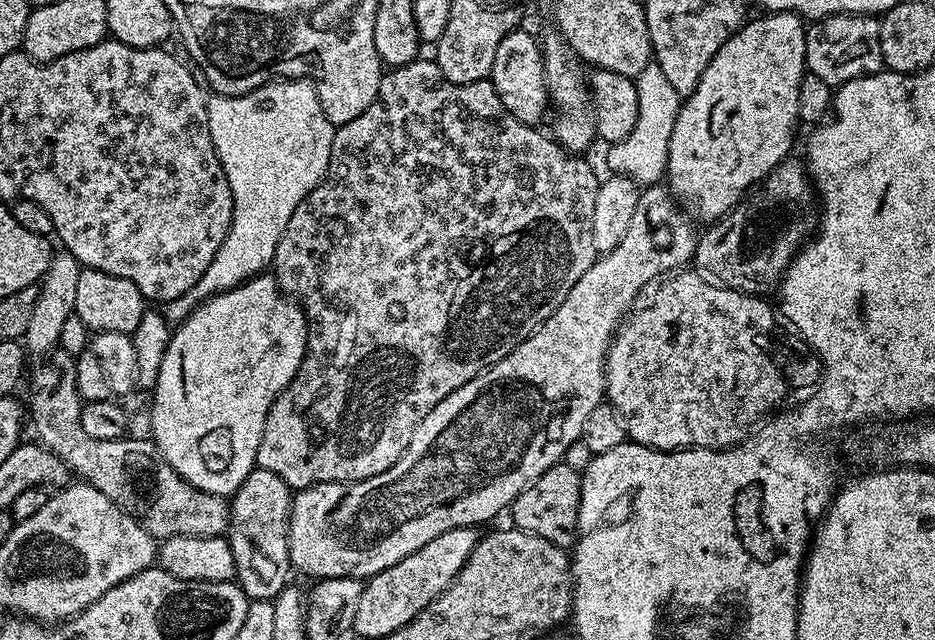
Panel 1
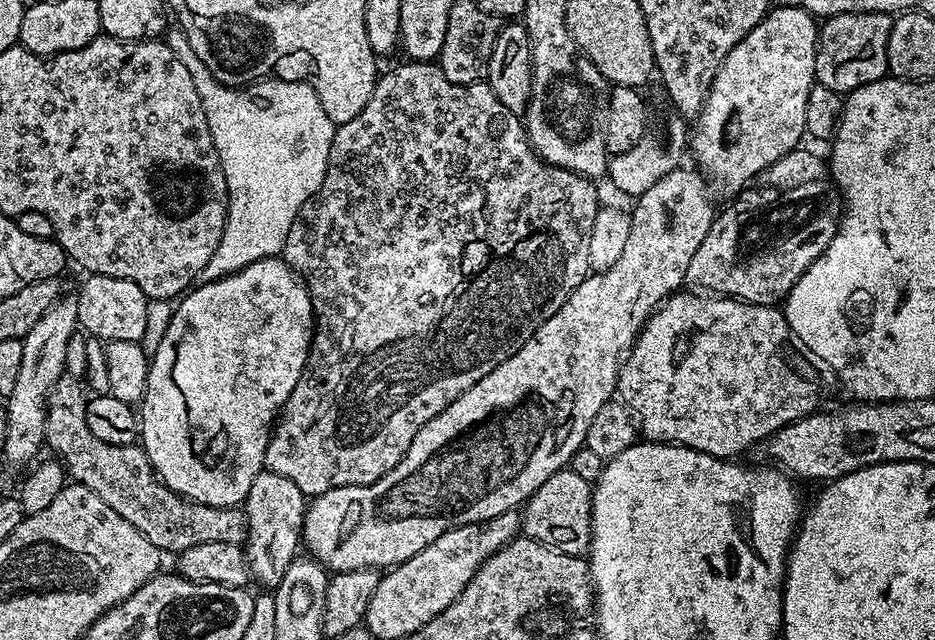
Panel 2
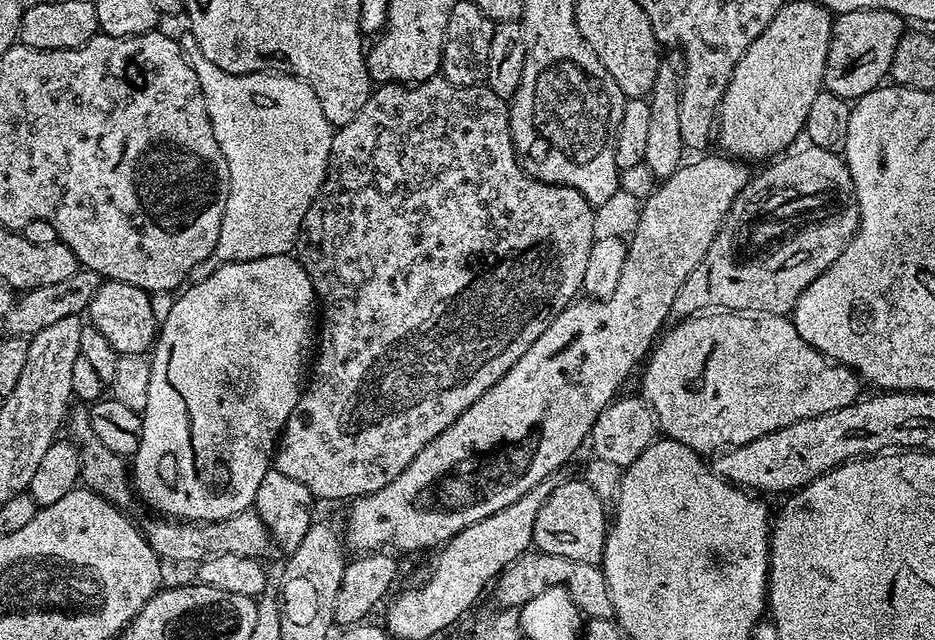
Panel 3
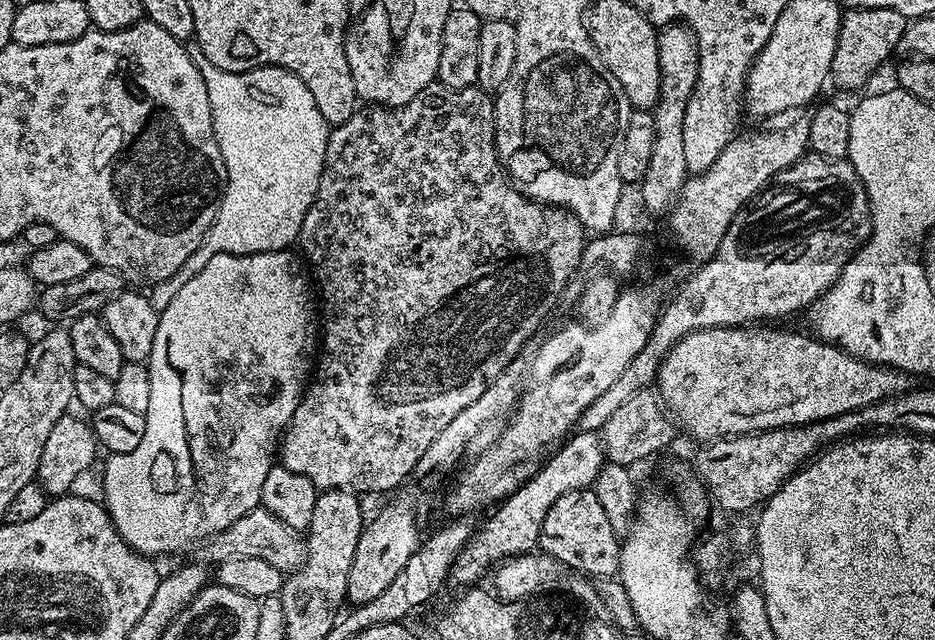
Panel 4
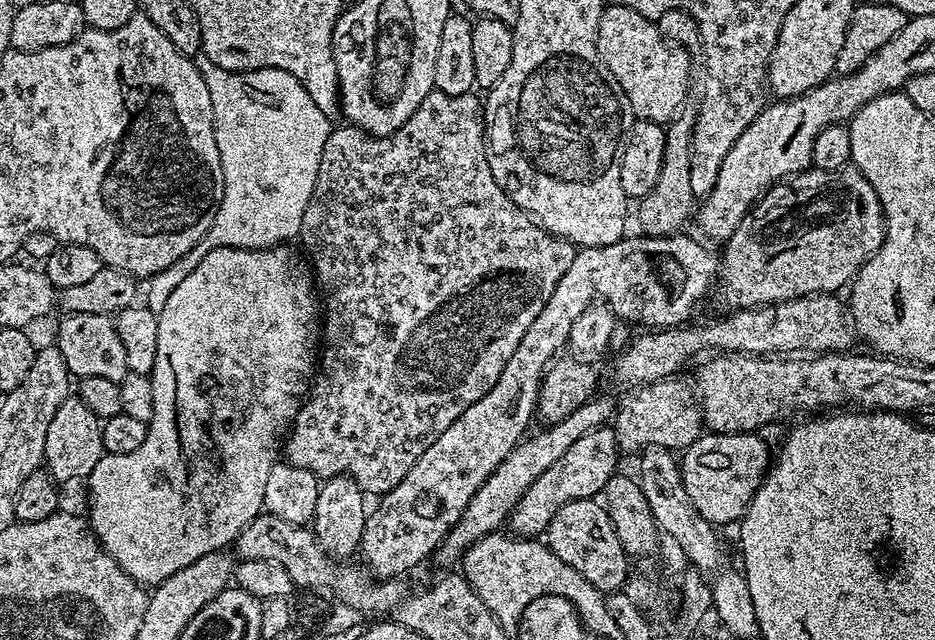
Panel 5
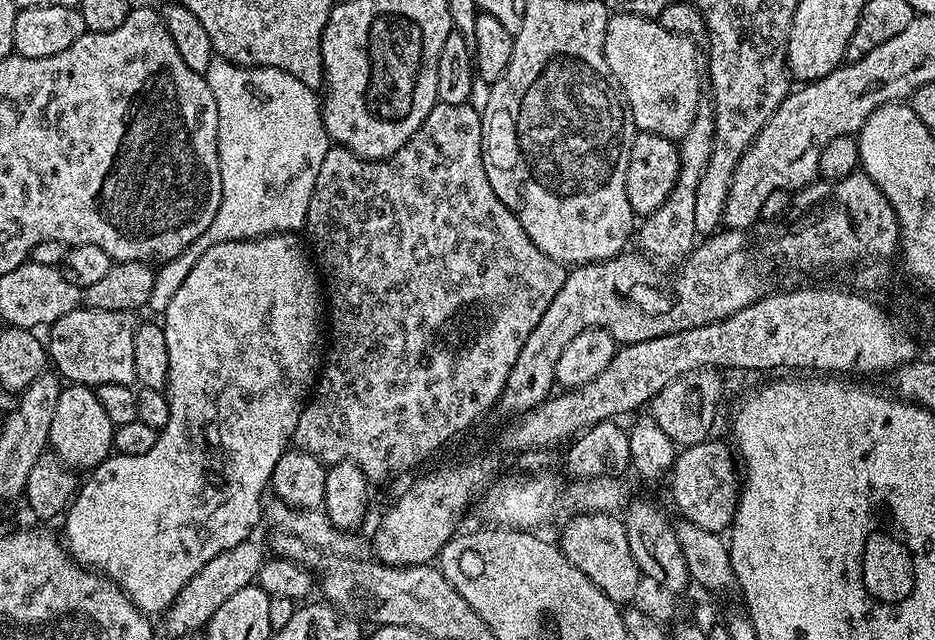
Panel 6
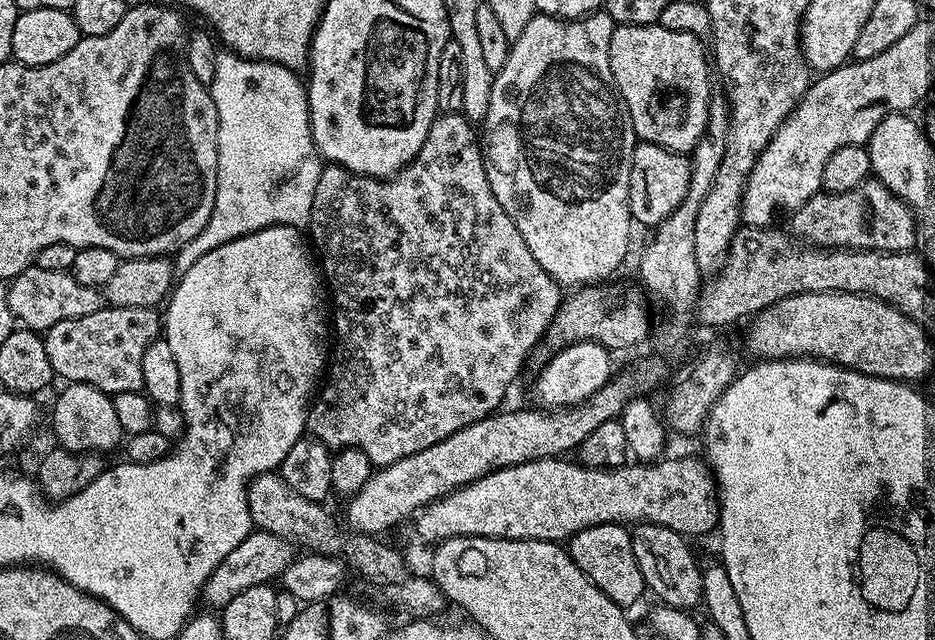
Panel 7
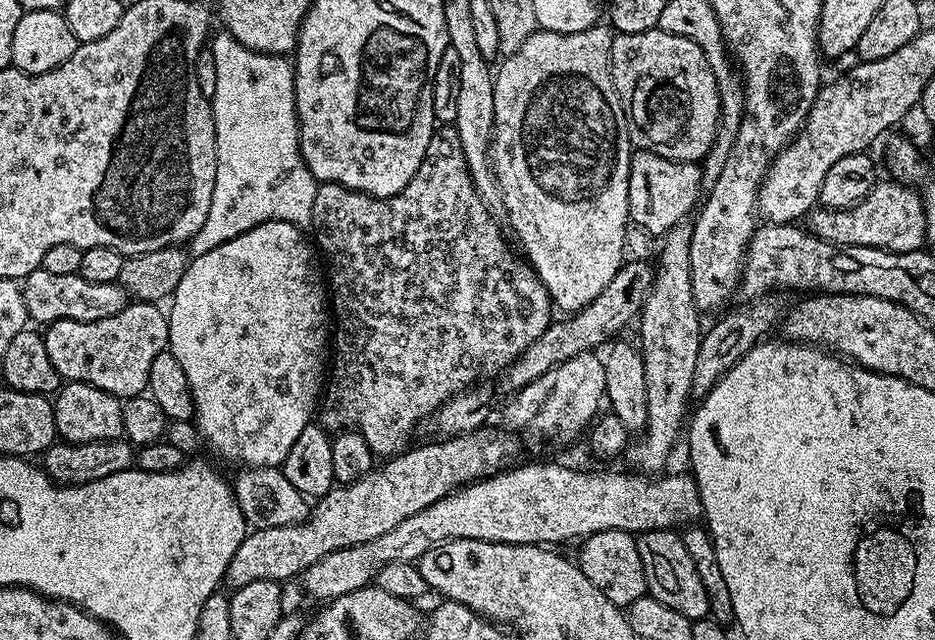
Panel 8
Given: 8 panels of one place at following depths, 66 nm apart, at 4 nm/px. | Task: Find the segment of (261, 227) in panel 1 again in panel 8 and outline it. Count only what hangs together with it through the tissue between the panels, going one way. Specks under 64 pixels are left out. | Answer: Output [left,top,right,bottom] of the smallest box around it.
[190,36,318,256]

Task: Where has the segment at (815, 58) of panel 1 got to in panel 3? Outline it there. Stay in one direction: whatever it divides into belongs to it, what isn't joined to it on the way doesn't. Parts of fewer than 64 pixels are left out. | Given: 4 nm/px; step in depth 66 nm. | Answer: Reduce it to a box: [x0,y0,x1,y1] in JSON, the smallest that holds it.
[823,10,905,102]

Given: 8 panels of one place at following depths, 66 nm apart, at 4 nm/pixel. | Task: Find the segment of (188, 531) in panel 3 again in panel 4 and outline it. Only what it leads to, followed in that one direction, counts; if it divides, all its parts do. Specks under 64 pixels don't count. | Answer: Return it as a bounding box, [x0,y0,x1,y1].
[195,506,306,574]

